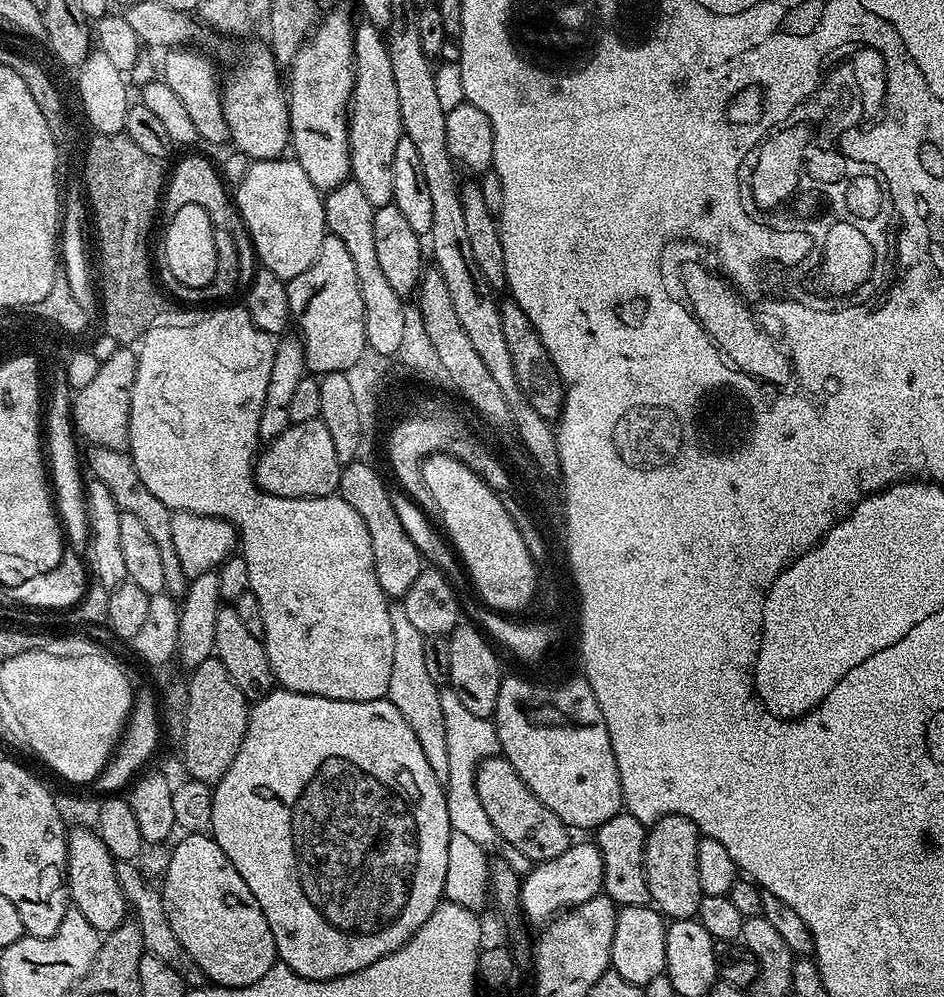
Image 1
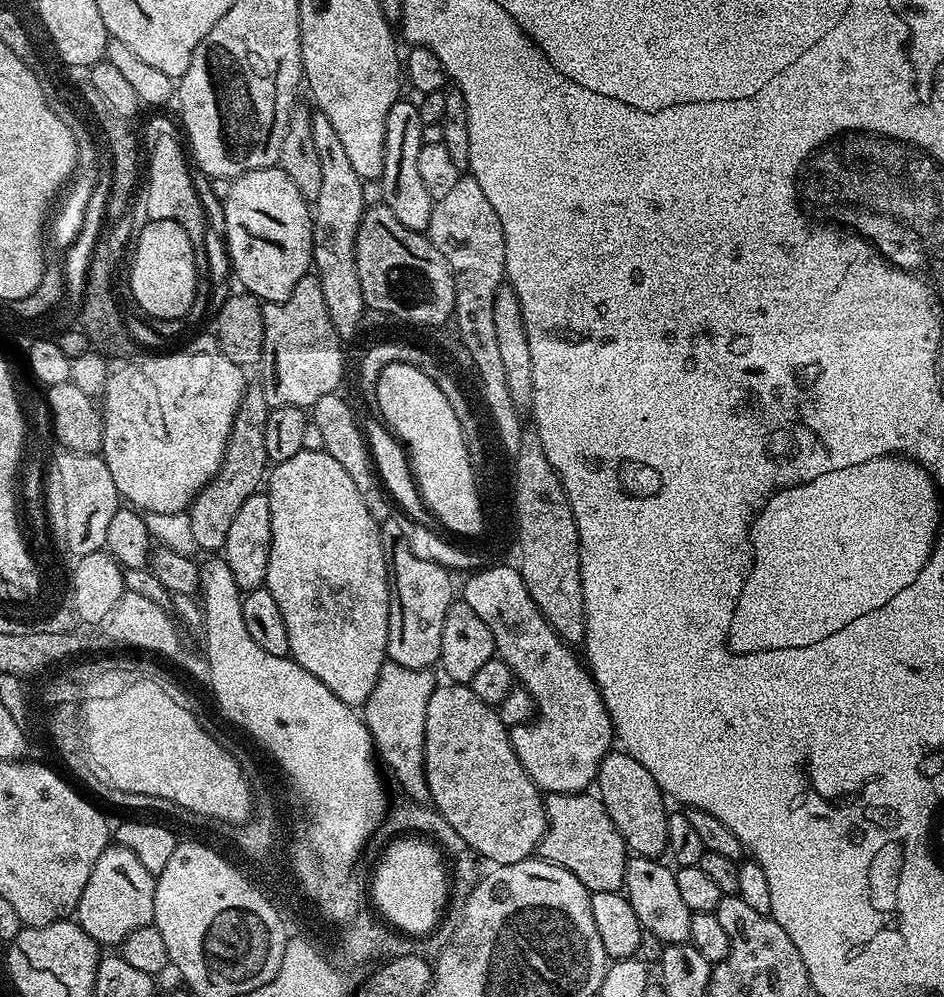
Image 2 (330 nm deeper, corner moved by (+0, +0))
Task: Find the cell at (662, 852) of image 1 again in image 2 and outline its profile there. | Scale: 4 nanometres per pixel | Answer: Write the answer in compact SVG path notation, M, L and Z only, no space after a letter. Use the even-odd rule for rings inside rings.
M610 750L602 758L594 788L602 806L606 806L606 814L610 814L610 822L618 826L618 834L622 834L629 853L653 858L667 853L670 808L664 805L666 792L658 777L646 770L642 760L623 750Z

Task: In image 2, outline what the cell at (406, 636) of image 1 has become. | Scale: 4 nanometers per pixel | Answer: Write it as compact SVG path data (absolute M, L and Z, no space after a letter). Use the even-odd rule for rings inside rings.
M385 662L378 674L378 682L374 682L374 690L370 690L370 698L362 705L364 725L370 730L377 757L387 771L389 768L393 772L404 790L403 795L420 803L425 803L430 798L424 770L424 739L426 738L426 705L430 703L430 694L438 687L438 680L435 680L432 674L427 668L410 670L406 666Z

